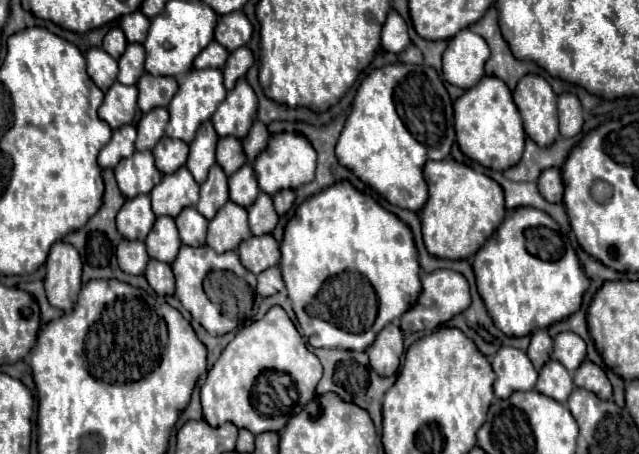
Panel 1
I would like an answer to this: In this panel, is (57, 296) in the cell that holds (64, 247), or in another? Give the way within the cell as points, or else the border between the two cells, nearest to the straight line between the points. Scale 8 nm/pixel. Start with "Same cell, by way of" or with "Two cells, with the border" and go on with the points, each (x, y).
Same cell, by way of (58, 295)

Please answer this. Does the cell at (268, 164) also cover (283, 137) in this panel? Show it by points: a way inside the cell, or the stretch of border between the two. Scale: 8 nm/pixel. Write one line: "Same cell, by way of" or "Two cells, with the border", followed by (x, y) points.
Same cell, by way of (281, 151)

